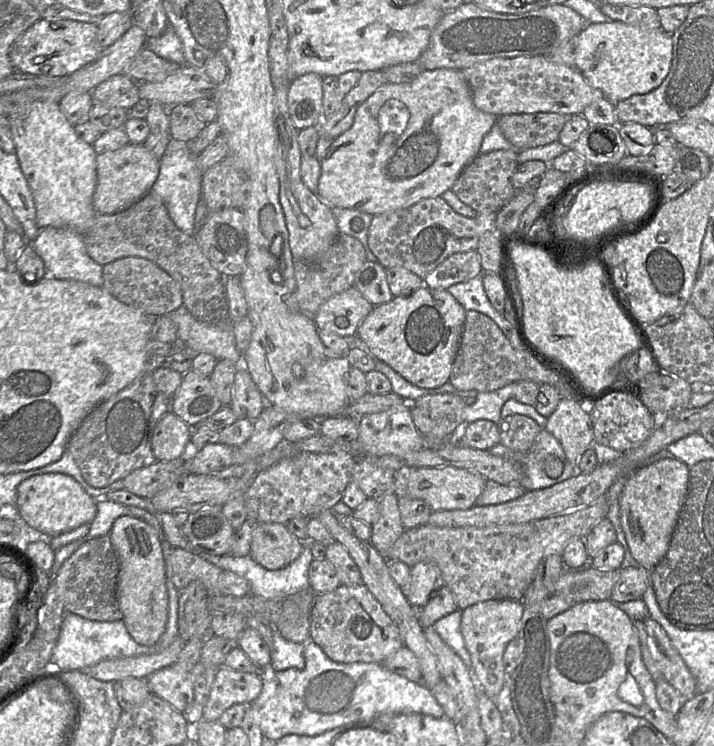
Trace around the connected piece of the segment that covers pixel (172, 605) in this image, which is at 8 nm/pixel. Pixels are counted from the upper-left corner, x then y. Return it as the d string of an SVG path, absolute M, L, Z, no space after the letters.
M167 584L167 588L169 592L169 615L168 615L166 630L164 634L161 636L161 638L154 645L143 646L138 642L136 642L129 634L123 620L115 620L115 621L89 620L77 614L70 613L66 615L66 617L62 622L60 635L51 657L51 666L56 666L61 671L85 670L88 667L95 665L102 660L119 658L119 657L131 657L138 655L155 654L167 648L179 636L179 627L178 627L179 593L175 591L176 596L172 596L168 584Z

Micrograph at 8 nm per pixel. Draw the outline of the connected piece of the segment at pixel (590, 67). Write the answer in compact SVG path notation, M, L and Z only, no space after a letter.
M610 21L589 24L576 36L576 69L612 103L659 87L669 73L672 57L671 35L662 28L647 29Z

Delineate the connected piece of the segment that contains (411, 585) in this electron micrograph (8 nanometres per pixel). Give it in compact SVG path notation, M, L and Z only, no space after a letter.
M418 562L411 567L410 581L402 590L408 602L417 609L442 587L444 580L440 569L432 563Z

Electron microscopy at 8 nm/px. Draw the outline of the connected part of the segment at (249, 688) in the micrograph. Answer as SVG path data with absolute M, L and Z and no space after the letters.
M221 666L216 671L202 721L218 721L220 716L234 704L248 706L259 696L263 678L253 673L242 672Z

